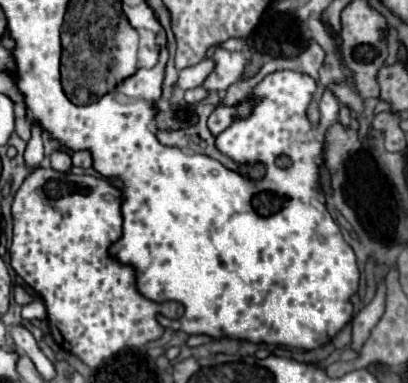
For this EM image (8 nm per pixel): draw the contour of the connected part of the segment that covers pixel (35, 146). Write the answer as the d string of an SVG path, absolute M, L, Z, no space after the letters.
M34 125L34 127L32 127L32 139L28 141L26 151L24 151L24 161L26 161L26 167L36 169L36 167L40 167L42 159L44 159L44 149L42 149L42 127Z

